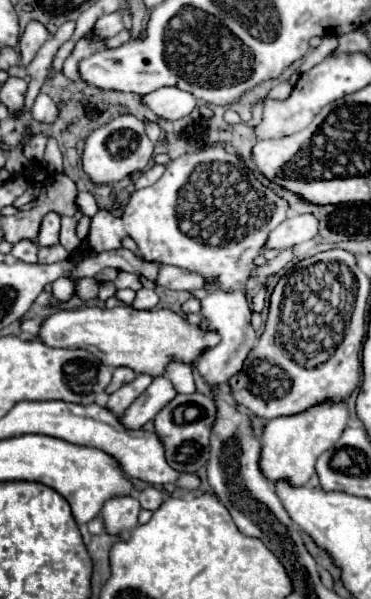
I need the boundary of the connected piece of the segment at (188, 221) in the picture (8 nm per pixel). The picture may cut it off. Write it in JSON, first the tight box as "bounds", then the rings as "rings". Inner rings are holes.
{"bounds":[87,144,289,386],"rings":[[[215,144],[199,152],[183,154],[171,160],[171,164],[165,166],[165,172],[159,178],[159,182],[155,182],[149,188],[135,190],[131,194],[131,200],[125,206],[123,216],[99,210],[91,218],[87,240],[93,252],[105,252],[119,248],[123,236],[131,236],[137,242],[139,252],[145,260],[179,266],[205,278],[207,296],[201,300],[201,318],[207,320],[207,330],[215,330],[221,336],[221,342],[213,348],[203,350],[195,360],[195,368],[209,386],[215,386],[227,382],[229,376],[233,376],[233,372],[239,372],[241,364],[245,362],[245,356],[257,344],[257,334],[251,326],[251,308],[245,296],[245,282],[251,278],[251,272],[255,270],[253,260],[261,254],[269,232],[287,218],[287,210],[289,204],[283,198],[279,198],[271,188],[263,186],[257,180],[257,176],[247,168],[247,164],[239,158],[237,152],[229,152],[223,144]]]}

